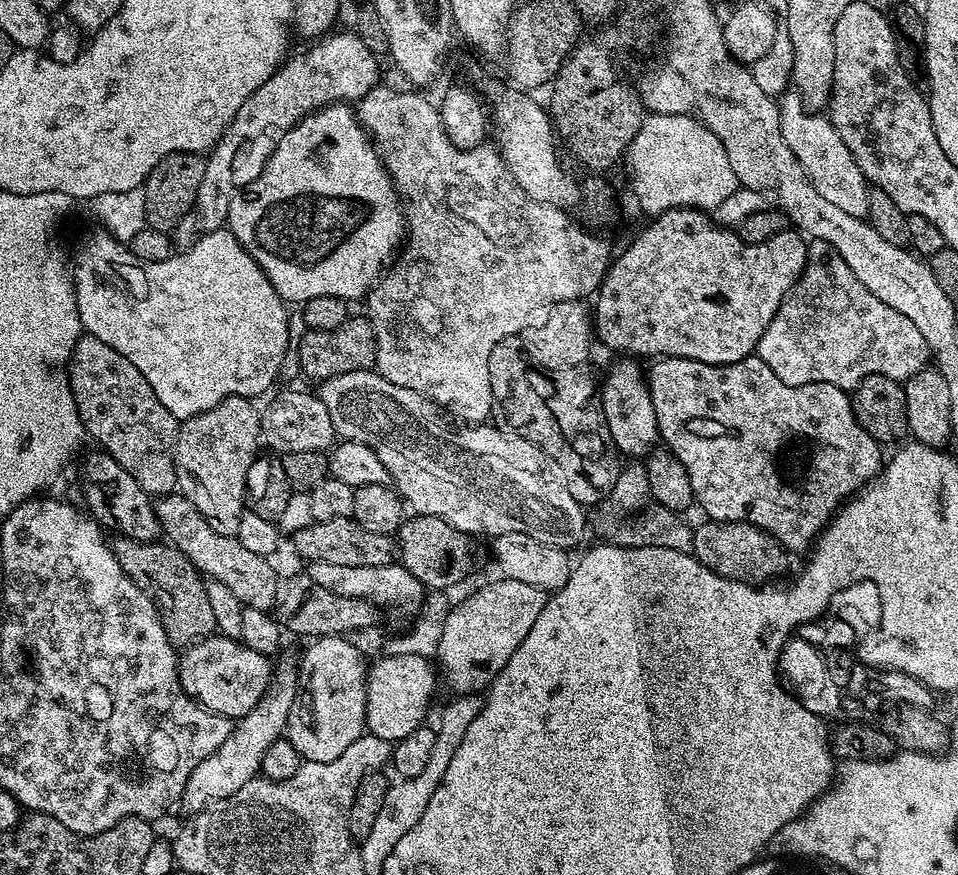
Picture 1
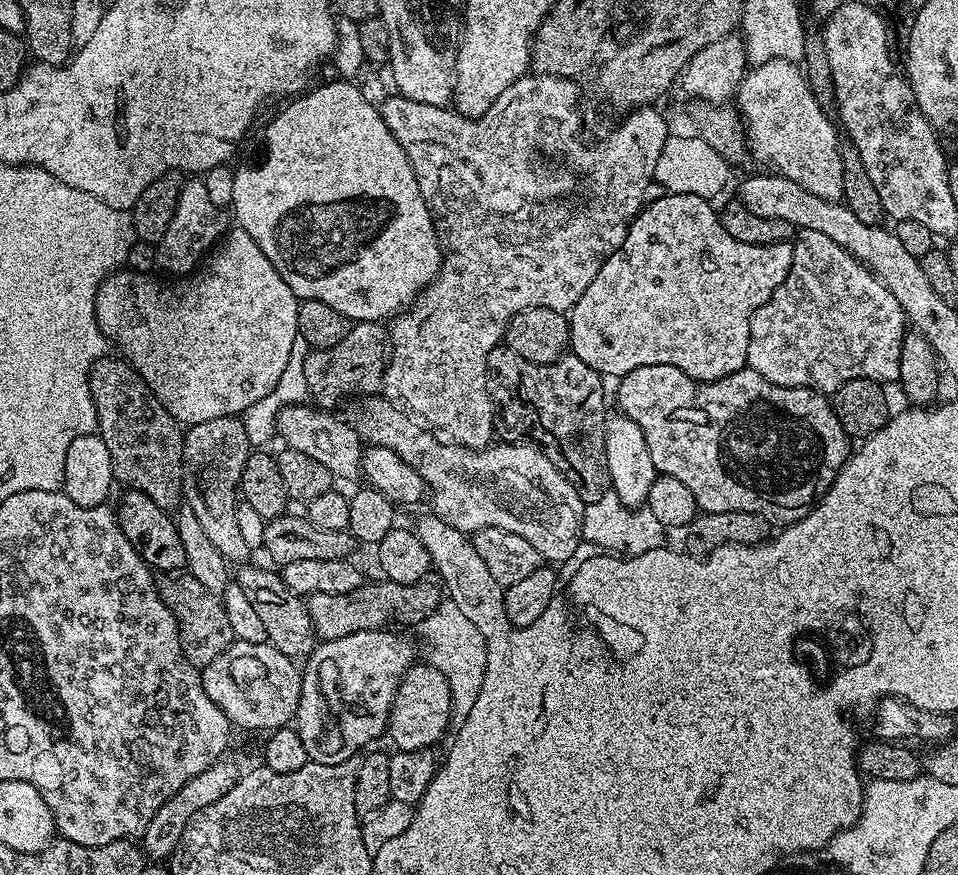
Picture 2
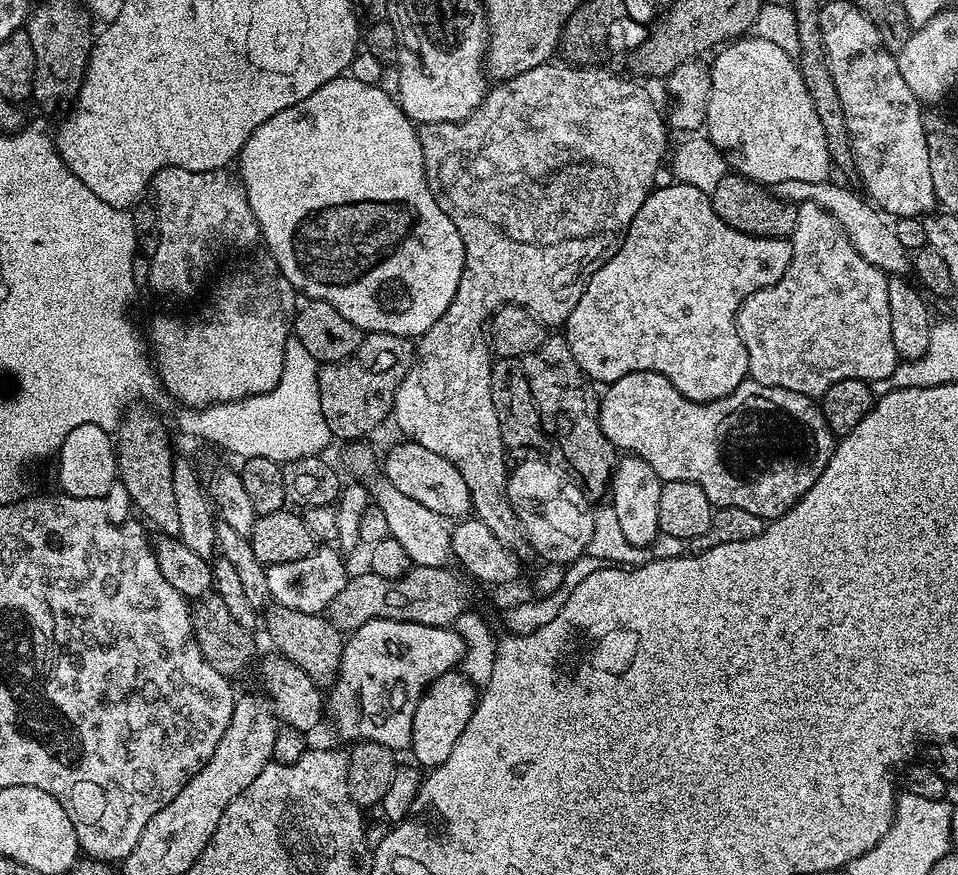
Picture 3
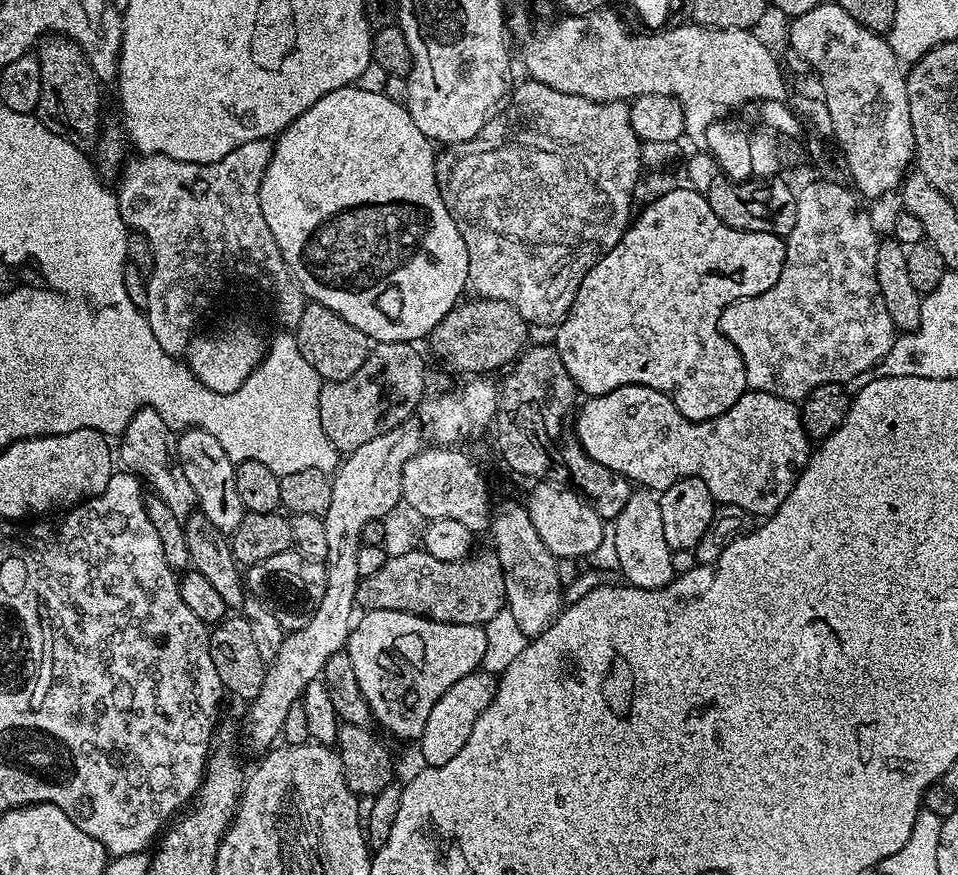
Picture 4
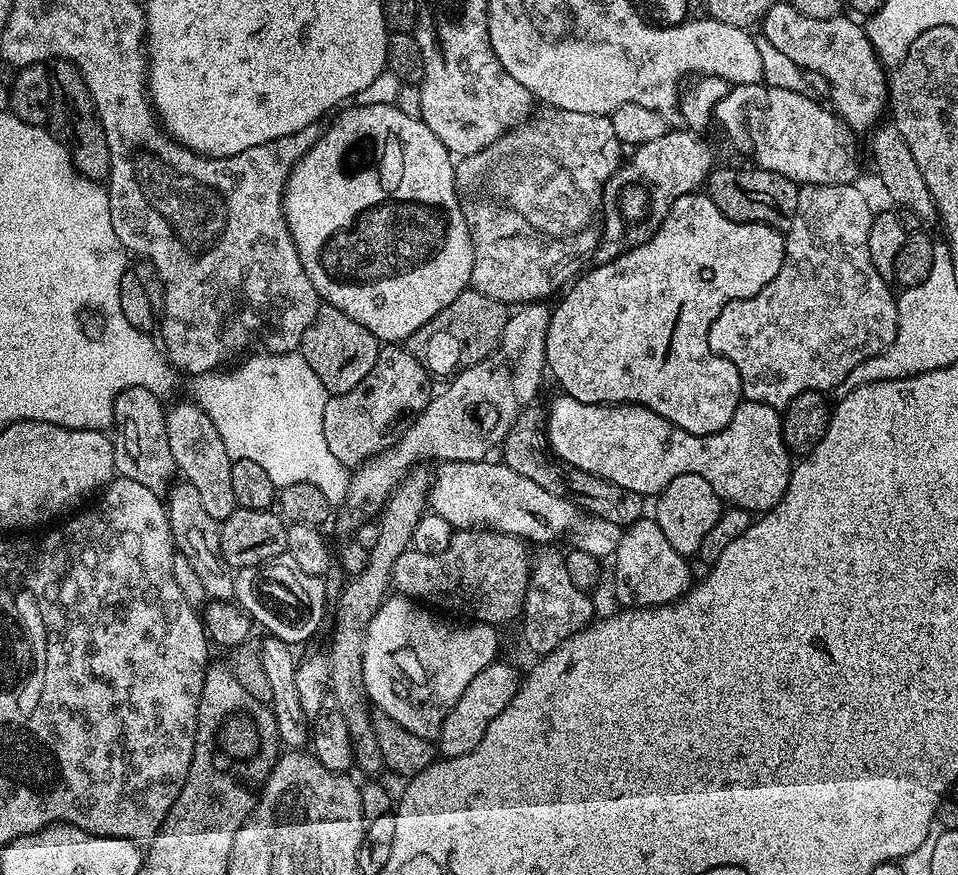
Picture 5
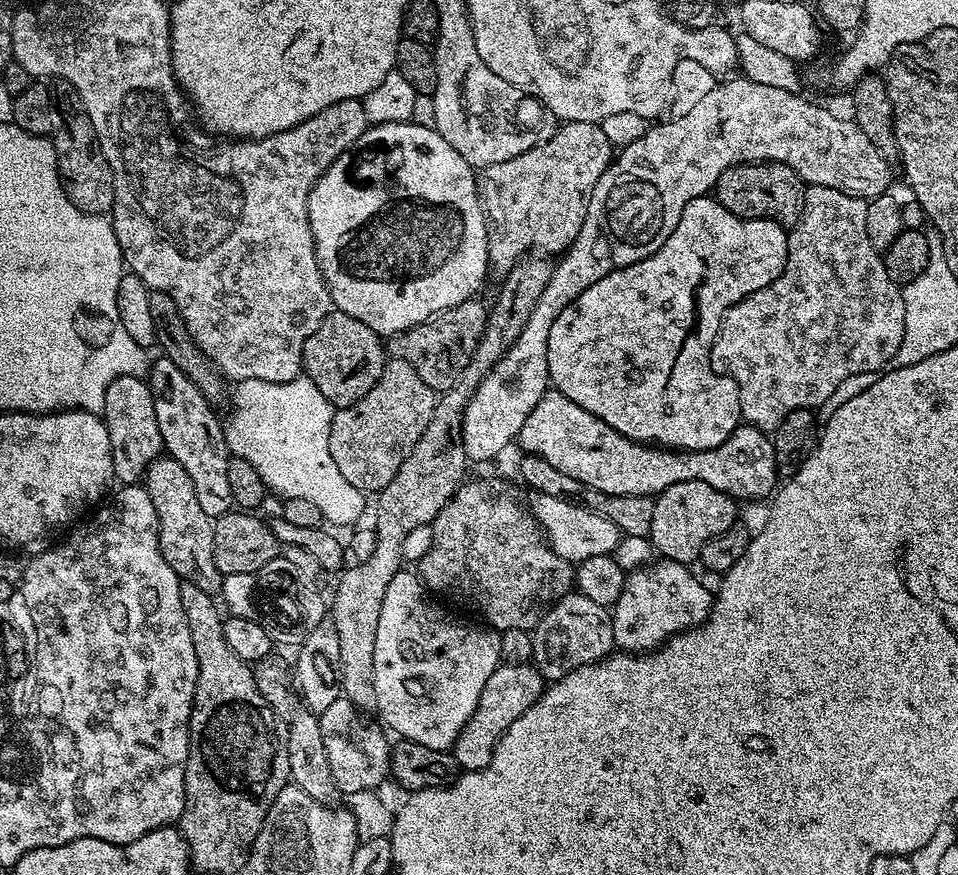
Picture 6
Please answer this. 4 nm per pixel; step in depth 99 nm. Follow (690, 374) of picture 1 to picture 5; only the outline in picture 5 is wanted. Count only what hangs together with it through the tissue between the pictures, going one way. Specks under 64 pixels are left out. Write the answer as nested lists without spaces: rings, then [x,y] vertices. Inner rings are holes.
[[[557,395],[558,398],[546,412],[548,442],[553,452],[578,470],[586,470],[586,474],[594,474],[619,488],[634,490],[645,498],[655,497],[663,492],[674,478],[682,474],[698,474],[714,486],[721,501],[733,508],[745,508],[753,514],[770,511],[783,498],[788,489],[794,467],[793,453],[788,451],[784,441],[784,425],[777,409],[769,404],[744,400],[734,410],[734,418],[722,430],[705,436],[695,436],[678,426],[674,426],[666,418],[662,418],[641,404],[587,404],[578,402],[573,396]]]

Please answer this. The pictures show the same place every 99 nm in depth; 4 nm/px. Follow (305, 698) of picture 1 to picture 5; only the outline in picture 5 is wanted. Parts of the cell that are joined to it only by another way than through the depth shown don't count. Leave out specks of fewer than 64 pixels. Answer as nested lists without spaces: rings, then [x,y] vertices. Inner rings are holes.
[[[389,595],[374,618],[370,618],[370,626],[364,635],[362,674],[364,691],[375,707],[390,714],[398,726],[406,726],[410,734],[435,741],[440,735],[446,714],[450,714],[458,698],[462,698],[466,686],[470,686],[474,677],[497,659],[496,651],[500,648],[500,640],[496,637],[497,629],[491,624],[472,622],[467,625],[469,628],[451,628],[450,625],[435,620],[431,614],[433,615],[427,607],[417,607],[407,596]]]

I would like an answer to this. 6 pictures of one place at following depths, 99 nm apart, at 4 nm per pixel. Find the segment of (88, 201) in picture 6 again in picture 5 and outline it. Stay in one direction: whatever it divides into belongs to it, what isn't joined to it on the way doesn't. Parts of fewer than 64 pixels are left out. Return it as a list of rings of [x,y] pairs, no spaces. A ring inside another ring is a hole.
[[[54,60],[50,64],[52,78],[52,98],[55,104],[54,132],[63,140],[69,154],[72,156],[72,164],[88,180],[104,182],[111,172],[110,150],[106,146],[106,134],[102,130],[102,122],[96,119],[92,107],[90,90],[82,78],[82,74],[76,69],[76,65],[69,60]]]

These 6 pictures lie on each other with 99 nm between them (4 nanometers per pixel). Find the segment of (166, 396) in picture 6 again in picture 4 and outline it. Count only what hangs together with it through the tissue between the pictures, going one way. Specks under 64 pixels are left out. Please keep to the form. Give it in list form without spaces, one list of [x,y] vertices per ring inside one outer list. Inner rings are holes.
[[[186,428],[176,437],[176,449],[182,471],[186,473],[190,486],[194,486],[198,511],[225,534],[236,532],[246,513],[242,498],[238,498],[238,486],[234,486],[236,464],[226,450],[222,450],[222,442],[201,428]]]

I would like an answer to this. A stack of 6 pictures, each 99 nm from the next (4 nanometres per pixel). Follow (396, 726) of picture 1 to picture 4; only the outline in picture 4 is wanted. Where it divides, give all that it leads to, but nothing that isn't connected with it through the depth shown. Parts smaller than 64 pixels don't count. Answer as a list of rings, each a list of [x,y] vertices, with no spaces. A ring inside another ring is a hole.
[[[477,670],[466,674],[466,678],[458,678],[458,682],[454,682],[454,686],[450,686],[450,690],[446,690],[438,702],[434,702],[434,710],[430,710],[430,718],[426,718],[426,730],[422,730],[418,741],[420,756],[427,767],[437,768],[450,762],[450,758],[454,758],[454,754],[466,746],[466,738],[470,738],[470,730],[474,730],[478,714],[492,704],[497,683],[493,673]]]

